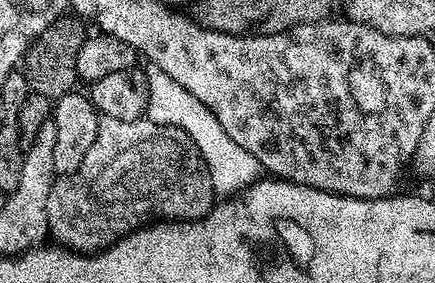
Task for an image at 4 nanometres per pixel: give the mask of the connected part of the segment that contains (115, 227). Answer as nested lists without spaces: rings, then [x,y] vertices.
[[[154,135],[151,139],[138,139],[127,147],[106,151],[101,155],[97,146],[88,149],[84,165],[76,173],[59,178],[48,197],[48,235],[57,246],[68,251],[92,255],[128,237],[133,231],[163,221],[167,223],[192,223],[216,205],[216,194],[207,166],[201,155],[191,149],[181,138],[165,139]]]

